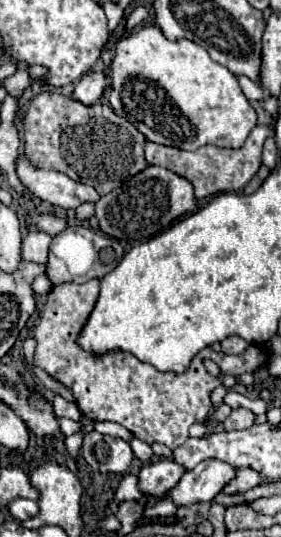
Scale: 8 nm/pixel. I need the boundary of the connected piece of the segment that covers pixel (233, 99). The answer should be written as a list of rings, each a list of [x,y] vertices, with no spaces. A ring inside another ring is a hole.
[[[143,26],[139,32],[121,38],[115,44],[115,58],[109,66],[109,102],[115,114],[127,118],[147,140],[181,150],[197,150],[205,144],[223,148],[241,148],[257,124],[257,114],[243,96],[237,76],[225,66],[213,62],[205,48],[191,40],[171,42],[157,26]]]

